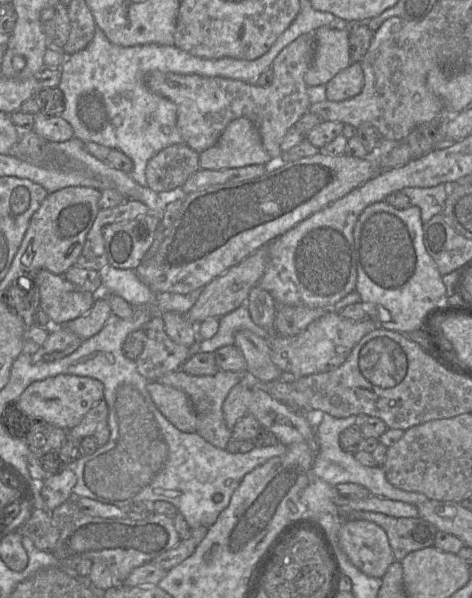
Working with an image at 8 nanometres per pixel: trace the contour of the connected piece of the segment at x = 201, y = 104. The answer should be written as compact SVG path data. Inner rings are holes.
M314 33L301 35L288 46L286 46L274 59L272 63L273 81L267 87L246 83L240 80L221 77L206 77L200 75L184 75L169 72L153 71L146 77L146 85L149 90L168 100L177 107L176 126L180 132L184 144L199 154L212 147L221 136L227 125L237 118L249 119L257 128L263 146L274 161L281 162L281 142L287 131L309 111L309 101L304 76L312 62L315 49Z

